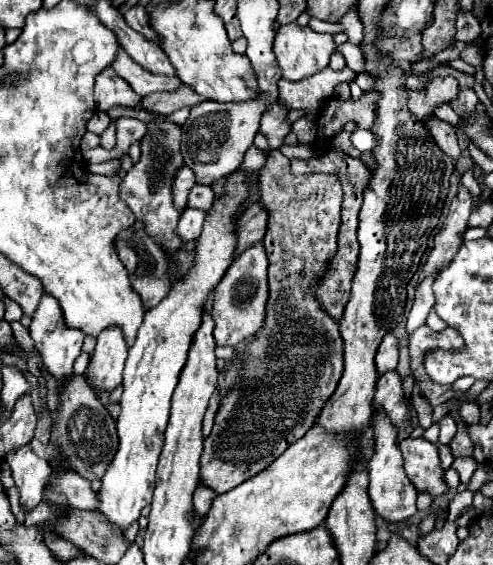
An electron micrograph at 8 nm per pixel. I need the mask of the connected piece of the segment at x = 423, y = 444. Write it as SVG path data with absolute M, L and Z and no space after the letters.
M425 437L403 439L401 443L405 473L419 491L429 491L433 497L447 491L447 485L441 481L443 469L439 463L439 453L433 443Z

